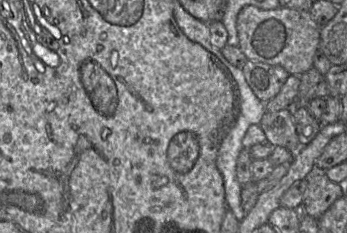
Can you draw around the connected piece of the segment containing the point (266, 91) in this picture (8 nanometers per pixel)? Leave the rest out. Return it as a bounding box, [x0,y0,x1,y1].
[242,59,290,103]

